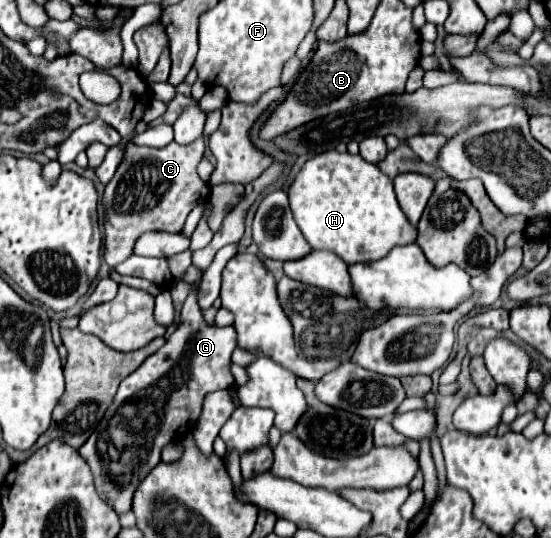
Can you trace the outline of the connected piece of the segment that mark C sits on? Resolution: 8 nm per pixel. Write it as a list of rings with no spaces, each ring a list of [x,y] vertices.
[[[220,110],[208,112],[208,120],[200,140],[192,144],[170,142],[164,148],[148,148],[128,144],[124,160],[104,190],[104,260],[110,268],[134,254],[134,244],[144,232],[182,232],[186,216],[192,208],[206,200],[204,190],[210,190],[200,180],[196,166],[204,156],[206,138],[220,126]]]

